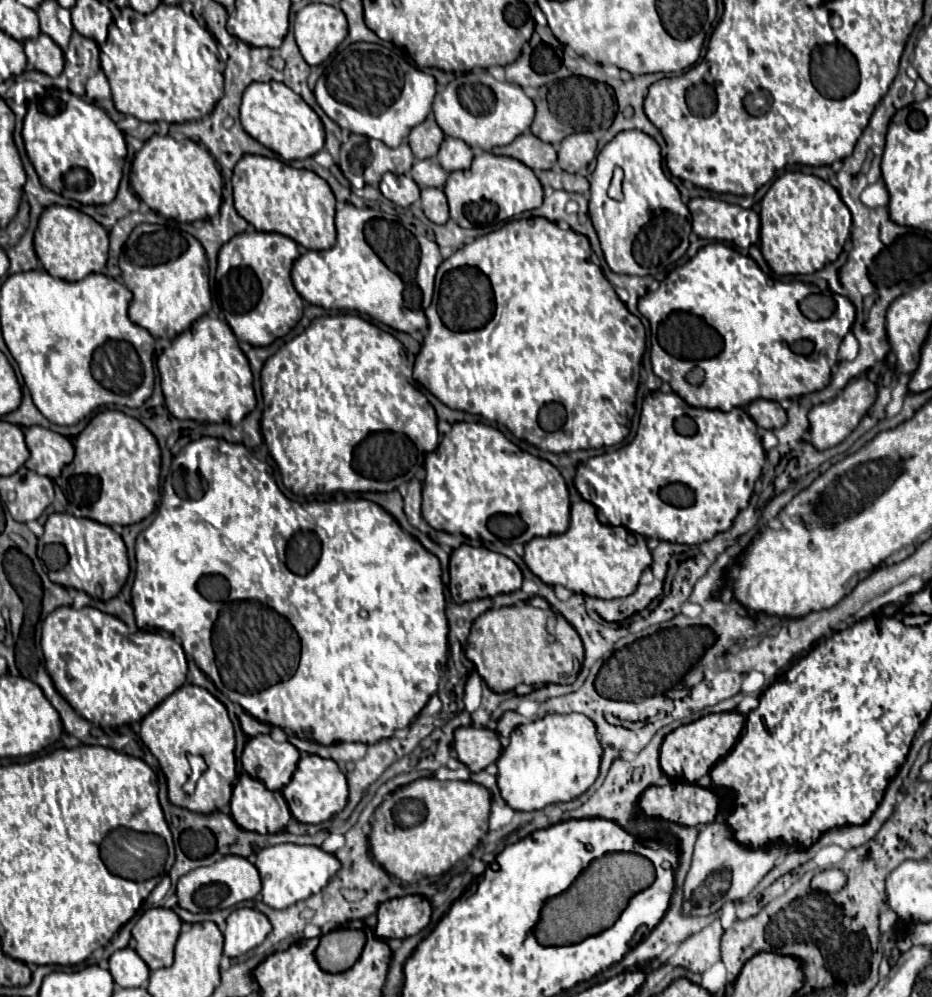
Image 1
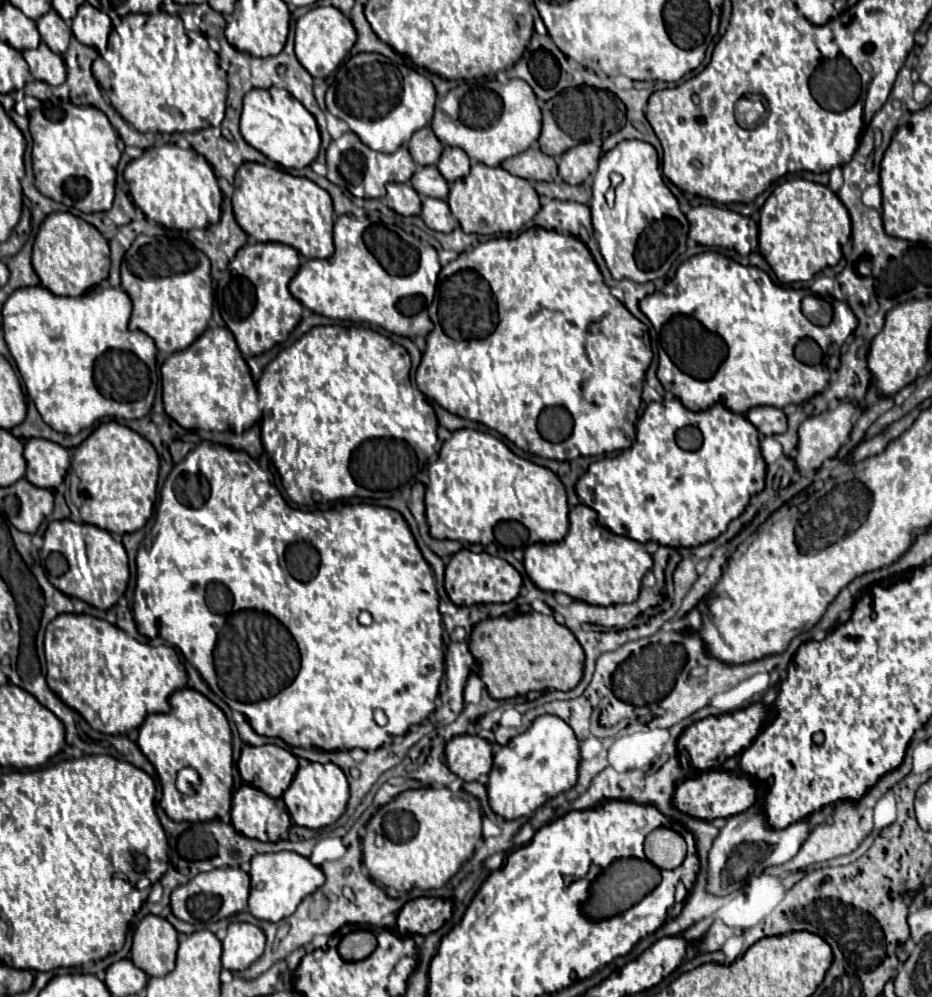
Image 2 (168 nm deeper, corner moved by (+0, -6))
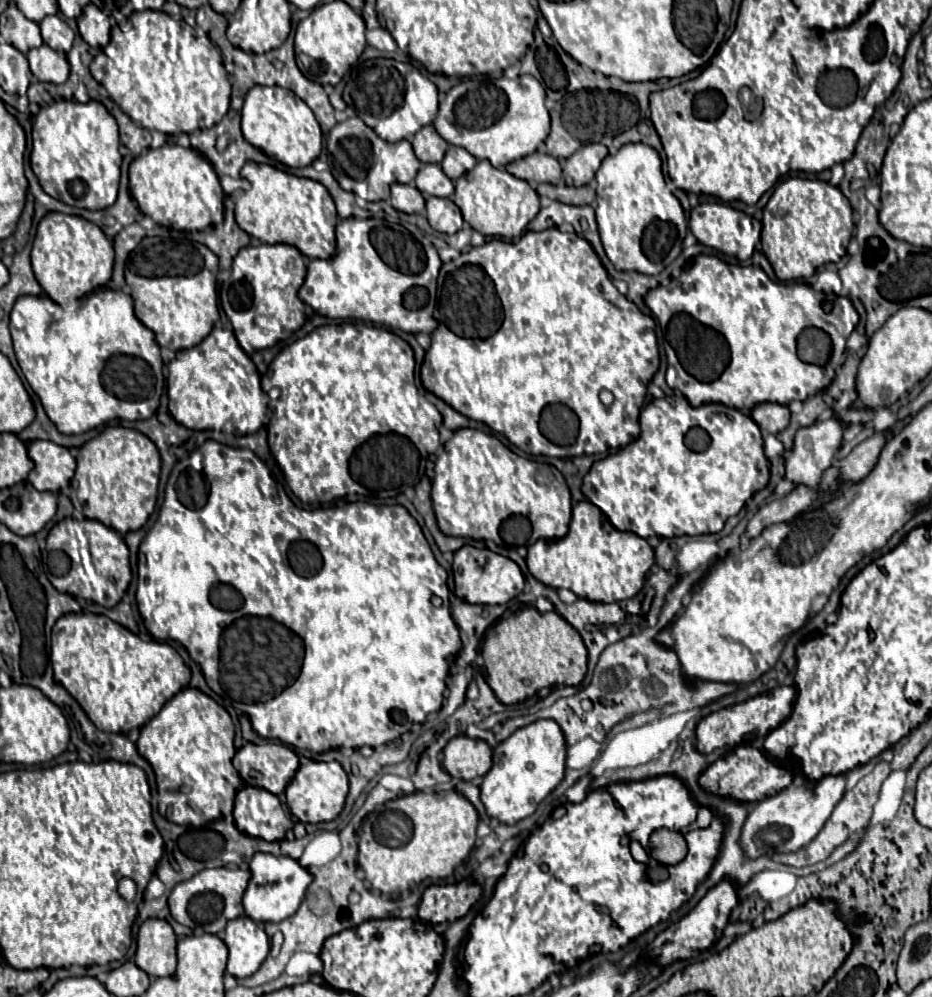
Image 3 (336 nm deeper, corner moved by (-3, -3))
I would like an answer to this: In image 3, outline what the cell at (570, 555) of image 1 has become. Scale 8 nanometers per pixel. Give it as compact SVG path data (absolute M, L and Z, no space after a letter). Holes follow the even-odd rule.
M579 501L573 507L569 533L563 539L537 541L529 545L527 567L535 579L547 587L565 587L577 597L599 603L617 603L635 597L645 581L647 571L655 563L649 543L635 535L617 531L605 515L589 501Z

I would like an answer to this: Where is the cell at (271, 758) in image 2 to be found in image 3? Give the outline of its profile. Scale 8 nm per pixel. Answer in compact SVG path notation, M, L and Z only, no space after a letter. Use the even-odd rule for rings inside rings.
M245 743L237 751L233 763L247 785L267 789L277 797L285 793L285 787L289 785L299 767L295 751L275 743L267 745Z

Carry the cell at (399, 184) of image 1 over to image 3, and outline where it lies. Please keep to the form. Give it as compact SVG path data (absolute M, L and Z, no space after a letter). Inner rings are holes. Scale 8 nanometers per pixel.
M393 183L391 205L403 213L423 213L425 211L425 197L417 191L415 185Z

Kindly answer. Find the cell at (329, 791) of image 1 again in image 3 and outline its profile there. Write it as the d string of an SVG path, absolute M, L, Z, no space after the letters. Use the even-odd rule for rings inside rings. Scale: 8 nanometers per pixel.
M305 761L293 781L289 783L289 787L285 789L287 795L287 805L291 809L291 813L303 821L303 823L321 823L321 821L333 821L345 805L345 797L349 791L349 781L347 781L347 773L343 771L343 767L337 761L331 763L321 763L321 761Z

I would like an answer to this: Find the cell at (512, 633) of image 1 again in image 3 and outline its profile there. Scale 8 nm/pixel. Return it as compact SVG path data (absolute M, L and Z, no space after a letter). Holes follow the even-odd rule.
M527 607L519 615L497 621L487 631L481 657L485 681L505 705L525 701L541 687L579 685L587 673L587 649L581 635L555 611L541 613L535 607Z

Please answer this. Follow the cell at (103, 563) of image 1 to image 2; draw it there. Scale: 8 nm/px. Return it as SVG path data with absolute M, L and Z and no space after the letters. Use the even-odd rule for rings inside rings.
M70 519L56 520L48 526L44 534L44 550L54 550L66 558L66 572L52 574L48 578L52 586L62 590L62 594L80 598L98 610L108 610L124 594L128 586L128 556L120 542L112 538L110 532L92 526L75 523Z

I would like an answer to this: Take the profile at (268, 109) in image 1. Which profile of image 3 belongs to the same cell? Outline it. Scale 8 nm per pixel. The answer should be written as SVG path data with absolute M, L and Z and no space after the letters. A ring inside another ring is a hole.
M255 85L245 97L241 115L241 129L245 139L287 167L307 167L321 153L321 127L307 103L289 89Z

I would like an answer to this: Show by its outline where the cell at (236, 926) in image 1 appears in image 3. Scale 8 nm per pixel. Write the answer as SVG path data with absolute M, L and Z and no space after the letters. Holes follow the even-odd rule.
M239 917L227 923L225 933L225 945L229 947L227 971L237 979L253 975L271 949L265 929L249 917Z

